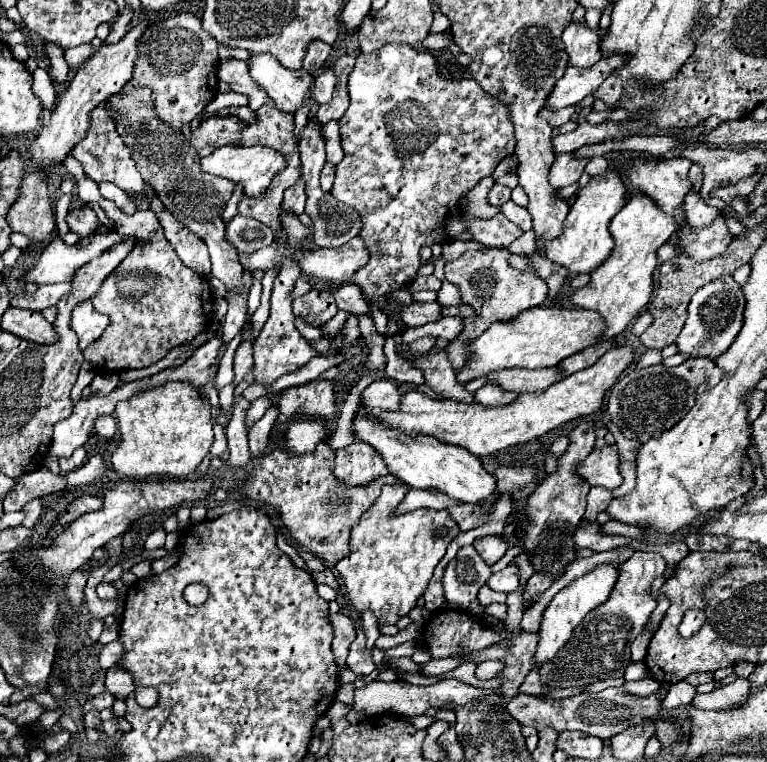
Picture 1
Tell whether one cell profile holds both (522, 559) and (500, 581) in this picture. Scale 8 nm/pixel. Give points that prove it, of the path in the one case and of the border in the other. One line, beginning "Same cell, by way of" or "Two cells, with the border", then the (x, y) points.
Two cells, with the border (509, 565), (516, 565), (518, 567), (518, 570), (520, 571), (520, 580), (522, 581), (522, 585), (524, 585), (524, 587)

